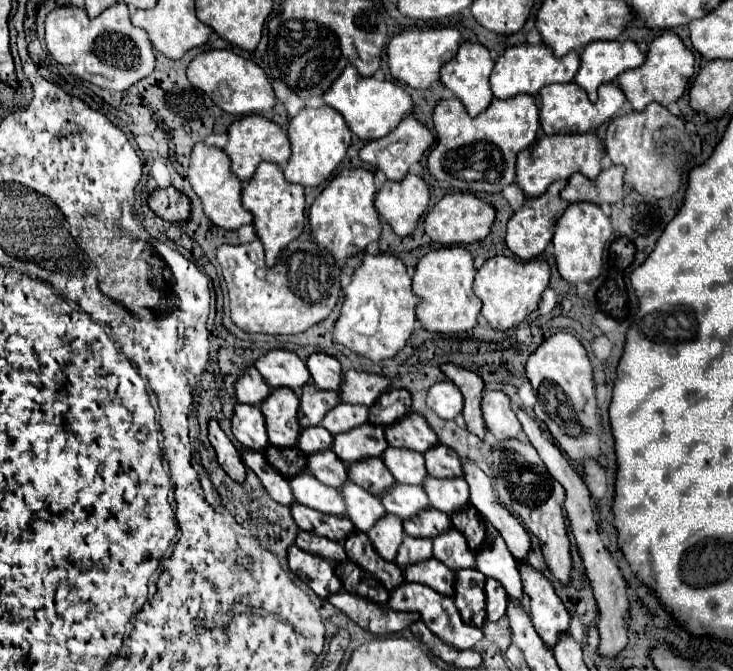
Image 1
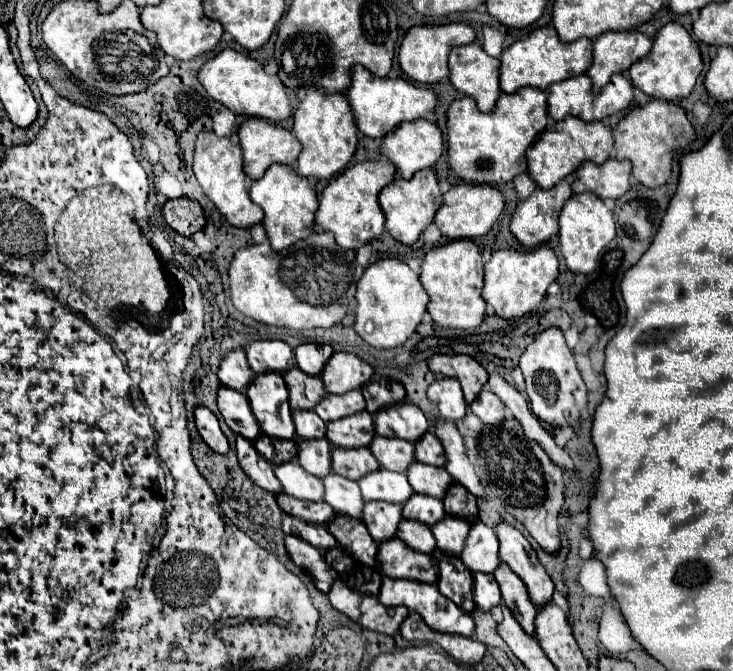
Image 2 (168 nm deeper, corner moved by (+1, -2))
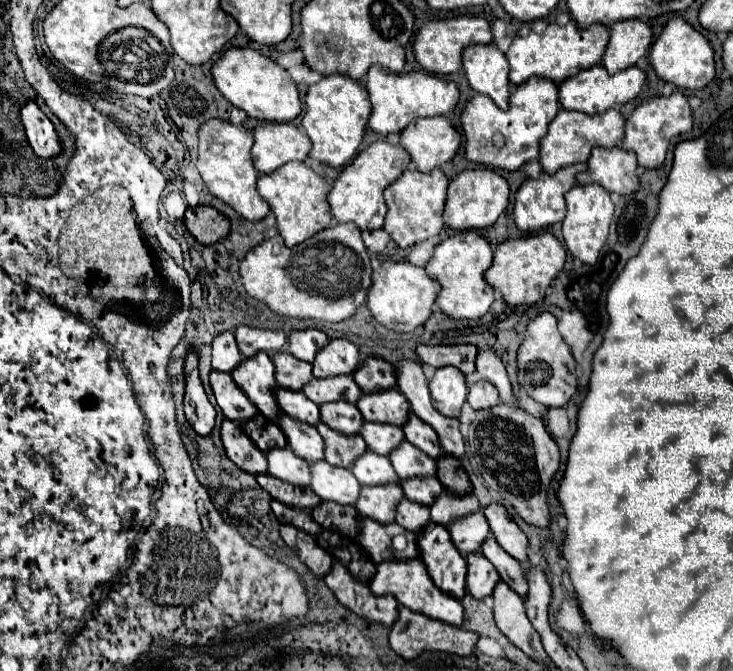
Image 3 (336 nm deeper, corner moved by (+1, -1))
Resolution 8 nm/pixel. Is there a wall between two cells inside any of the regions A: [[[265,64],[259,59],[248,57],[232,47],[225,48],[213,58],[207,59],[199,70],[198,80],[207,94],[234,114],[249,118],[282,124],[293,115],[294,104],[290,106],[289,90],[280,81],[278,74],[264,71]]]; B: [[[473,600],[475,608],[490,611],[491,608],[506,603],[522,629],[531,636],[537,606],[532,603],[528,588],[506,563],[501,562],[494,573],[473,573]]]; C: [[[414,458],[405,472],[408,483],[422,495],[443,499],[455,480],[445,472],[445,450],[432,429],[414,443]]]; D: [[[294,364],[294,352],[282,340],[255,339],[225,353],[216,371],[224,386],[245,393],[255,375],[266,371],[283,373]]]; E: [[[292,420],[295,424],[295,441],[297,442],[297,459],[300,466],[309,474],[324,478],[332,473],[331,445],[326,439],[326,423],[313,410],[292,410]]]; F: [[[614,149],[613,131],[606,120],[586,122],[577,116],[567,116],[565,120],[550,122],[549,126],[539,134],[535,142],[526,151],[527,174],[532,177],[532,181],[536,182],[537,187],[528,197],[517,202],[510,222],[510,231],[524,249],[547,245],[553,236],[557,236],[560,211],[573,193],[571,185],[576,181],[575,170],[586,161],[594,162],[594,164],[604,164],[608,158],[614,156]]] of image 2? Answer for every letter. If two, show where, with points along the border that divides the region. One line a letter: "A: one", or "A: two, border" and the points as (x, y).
A: one
B: two, border (493, 573), (499, 588), (503, 602)
C: two, border (415, 459), (429, 464), (442, 467)
D: two, border (243, 347), (247, 365), (254, 373)
E: two, border (325, 437), (310, 438), (296, 438)
F: two, border (574, 173), (572, 172), (563, 177), (551, 187), (537, 187)

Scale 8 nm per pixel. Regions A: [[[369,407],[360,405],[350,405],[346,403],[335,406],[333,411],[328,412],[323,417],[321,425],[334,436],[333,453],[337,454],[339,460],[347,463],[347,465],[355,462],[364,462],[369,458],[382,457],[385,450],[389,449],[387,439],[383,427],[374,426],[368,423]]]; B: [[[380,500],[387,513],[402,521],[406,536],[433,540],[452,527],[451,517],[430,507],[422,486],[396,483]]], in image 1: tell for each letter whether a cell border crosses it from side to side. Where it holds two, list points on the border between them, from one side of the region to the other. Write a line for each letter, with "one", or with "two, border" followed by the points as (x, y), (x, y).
A: two, border (367, 423), (361, 424), (347, 432), (337, 433), (334, 436)
B: two, border (430, 507), (410, 520), (402, 521)

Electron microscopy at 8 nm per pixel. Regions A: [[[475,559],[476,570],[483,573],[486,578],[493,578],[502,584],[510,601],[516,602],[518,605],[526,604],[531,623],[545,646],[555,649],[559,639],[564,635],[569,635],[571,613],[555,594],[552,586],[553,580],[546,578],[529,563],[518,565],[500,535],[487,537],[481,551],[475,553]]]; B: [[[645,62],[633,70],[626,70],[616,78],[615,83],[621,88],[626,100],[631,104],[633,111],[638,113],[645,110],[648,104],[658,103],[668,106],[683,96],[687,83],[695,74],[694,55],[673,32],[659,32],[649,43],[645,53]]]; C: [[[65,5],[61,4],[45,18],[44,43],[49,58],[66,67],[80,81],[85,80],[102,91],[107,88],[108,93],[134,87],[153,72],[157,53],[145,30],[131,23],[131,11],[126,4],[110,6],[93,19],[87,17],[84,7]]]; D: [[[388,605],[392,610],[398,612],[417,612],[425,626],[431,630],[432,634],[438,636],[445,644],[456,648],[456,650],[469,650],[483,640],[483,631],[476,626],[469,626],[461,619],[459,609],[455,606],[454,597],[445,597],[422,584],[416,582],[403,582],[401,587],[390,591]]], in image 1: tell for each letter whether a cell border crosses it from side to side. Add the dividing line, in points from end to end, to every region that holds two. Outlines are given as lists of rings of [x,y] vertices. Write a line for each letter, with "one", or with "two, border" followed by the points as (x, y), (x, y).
A: two, border (518, 565), (522, 585), (526, 604)
B: one
C: one
D: one

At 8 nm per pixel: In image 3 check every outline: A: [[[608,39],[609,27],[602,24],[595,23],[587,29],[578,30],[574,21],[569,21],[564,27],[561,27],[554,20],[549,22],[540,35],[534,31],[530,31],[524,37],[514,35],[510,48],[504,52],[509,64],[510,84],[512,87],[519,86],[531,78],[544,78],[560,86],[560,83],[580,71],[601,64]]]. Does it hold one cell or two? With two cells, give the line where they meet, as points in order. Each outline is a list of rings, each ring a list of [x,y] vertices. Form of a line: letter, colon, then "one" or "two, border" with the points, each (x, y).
A: one

